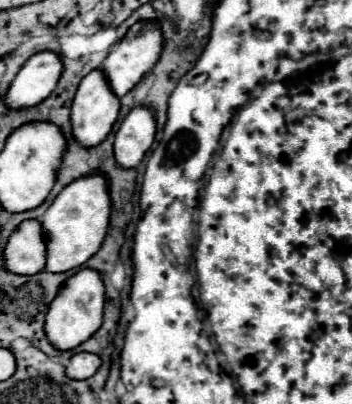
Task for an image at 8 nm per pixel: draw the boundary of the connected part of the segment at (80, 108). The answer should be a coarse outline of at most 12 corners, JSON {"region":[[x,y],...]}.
{"region":[[103,72],[81,80],[71,104],[73,138],[101,144],[119,116]]}

